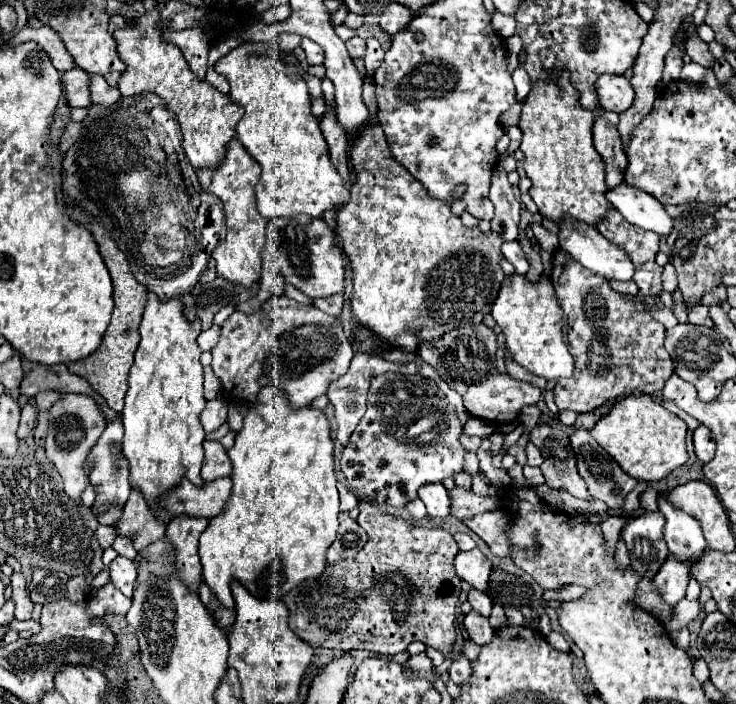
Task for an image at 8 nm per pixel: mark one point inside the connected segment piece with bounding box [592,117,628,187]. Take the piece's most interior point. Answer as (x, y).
(606, 139)

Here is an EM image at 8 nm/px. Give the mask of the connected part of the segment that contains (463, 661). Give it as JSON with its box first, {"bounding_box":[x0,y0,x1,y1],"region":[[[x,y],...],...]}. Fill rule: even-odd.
{"bounding_box":[448,655,472,685],"region":[[[460,655],[450,665],[450,671],[448,673],[450,673],[450,679],[456,685],[464,685],[464,683],[468,683],[468,677],[472,677],[472,665],[470,665],[470,661],[464,655]]]}

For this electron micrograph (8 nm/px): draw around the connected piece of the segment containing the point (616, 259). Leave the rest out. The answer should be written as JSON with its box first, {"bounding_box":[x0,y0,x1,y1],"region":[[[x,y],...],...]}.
{"bounding_box":[558,223,634,281],"region":[[[564,223],[564,227],[560,227],[558,239],[560,239],[560,249],[570,253],[580,265],[590,269],[592,273],[604,275],[608,281],[614,281],[614,279],[616,281],[630,281],[632,279],[634,267],[626,259],[624,251],[620,251],[620,247],[612,245],[606,237],[602,237],[596,227],[580,227],[580,223]]]}

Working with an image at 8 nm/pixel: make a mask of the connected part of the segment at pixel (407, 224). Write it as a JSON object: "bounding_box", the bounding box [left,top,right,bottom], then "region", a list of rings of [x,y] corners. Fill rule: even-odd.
{"bounding_box":[336,125,504,353],"region":[[[380,125],[374,127],[366,127],[358,133],[356,143],[352,145],[352,155],[350,155],[350,165],[356,173],[356,181],[352,183],[350,191],[352,191],[352,199],[340,207],[338,211],[338,229],[336,235],[342,241],[342,251],[350,263],[352,269],[352,295],[350,295],[350,307],[352,307],[352,321],[358,323],[360,327],[372,331],[376,337],[384,339],[386,343],[390,343],[394,349],[404,351],[404,353],[416,353],[418,351],[418,343],[420,341],[436,341],[442,339],[444,333],[448,333],[450,329],[462,327],[466,325],[480,325],[482,317],[486,313],[490,313],[498,291],[504,283],[504,271],[500,267],[500,245],[502,239],[500,235],[496,235],[496,231],[490,233],[482,233],[478,227],[464,227],[460,223],[460,217],[450,213],[450,207],[446,203],[440,203],[438,199],[432,199],[428,195],[428,191],[424,191],[424,187],[420,187],[420,183],[416,183],[416,179],[412,179],[412,175],[408,175],[408,171],[404,171],[404,167],[400,163],[396,163],[396,159],[392,157],[392,153],[388,151],[388,143],[384,139],[384,133],[380,131]]]}

